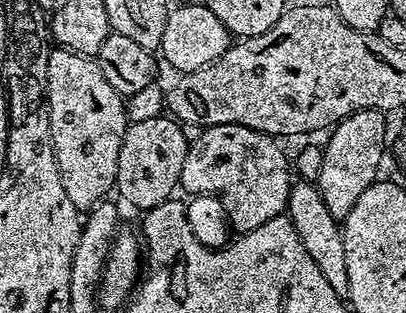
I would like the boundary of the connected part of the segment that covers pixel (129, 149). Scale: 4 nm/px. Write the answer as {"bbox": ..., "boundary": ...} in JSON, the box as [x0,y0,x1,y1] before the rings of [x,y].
{"bbox":[114,114,189,212],"boundary":[[[166,114],[152,120],[137,121],[127,128],[121,141],[121,153],[117,153],[117,177],[114,190],[131,207],[140,207],[140,212],[152,211],[166,199],[172,198],[180,186],[181,169],[189,144],[185,141],[181,126]]]}

